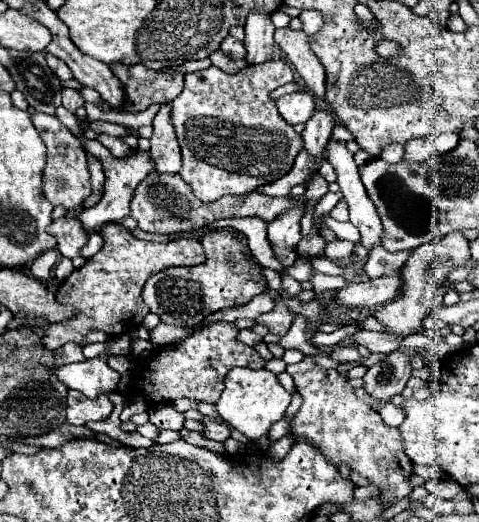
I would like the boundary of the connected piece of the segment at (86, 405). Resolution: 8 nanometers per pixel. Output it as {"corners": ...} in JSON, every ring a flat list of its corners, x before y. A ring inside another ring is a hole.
{"corners":[[69,390,67,394,67,422,83,426,89,420,105,420,113,410,113,404,103,394,101,398,85,398,79,390]]}

